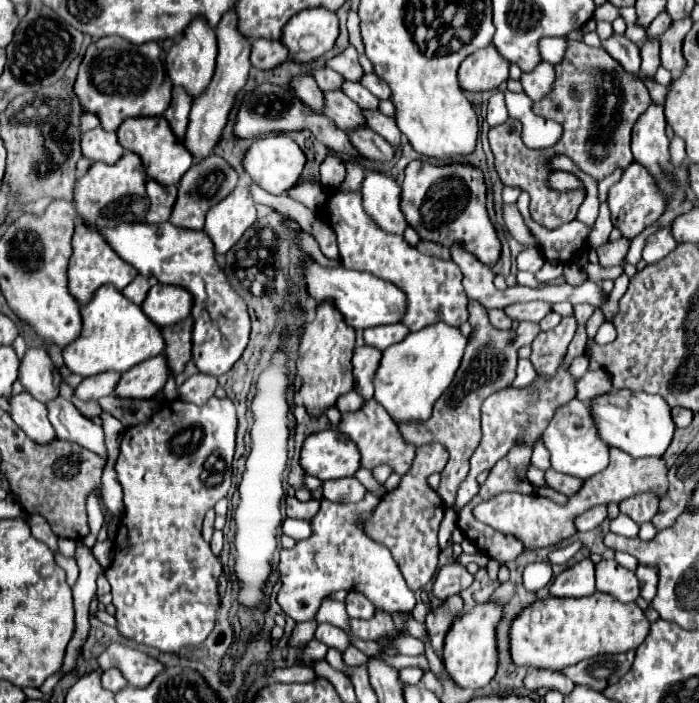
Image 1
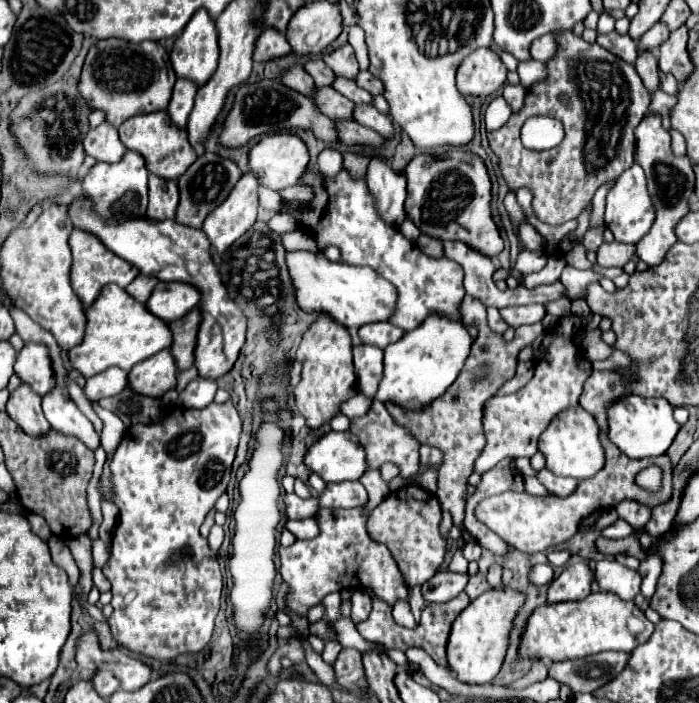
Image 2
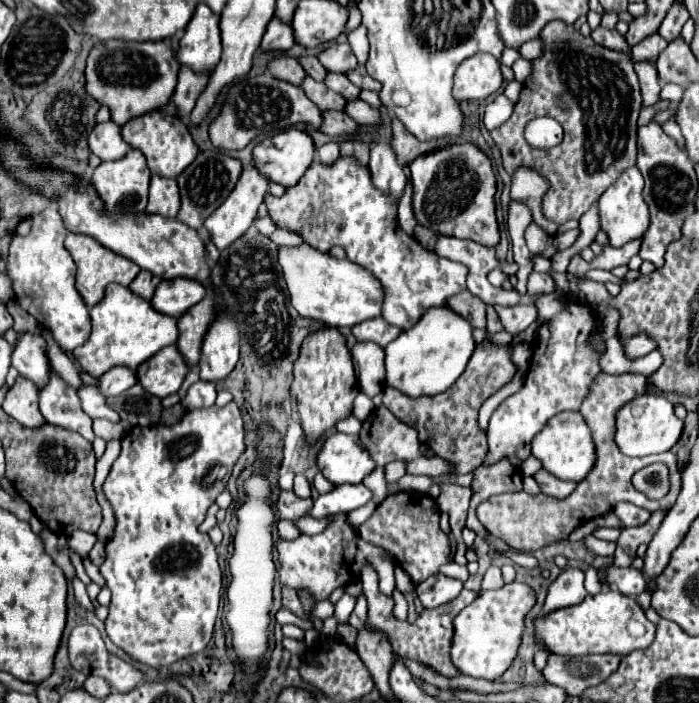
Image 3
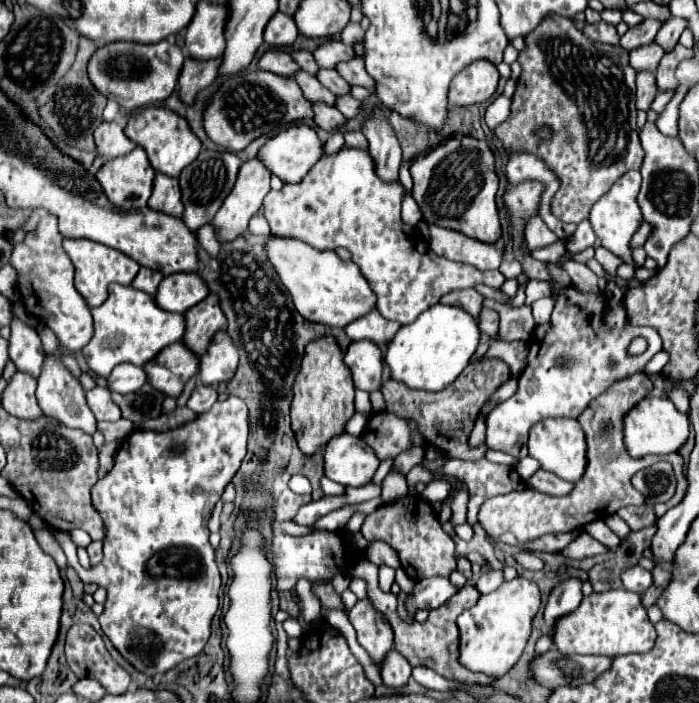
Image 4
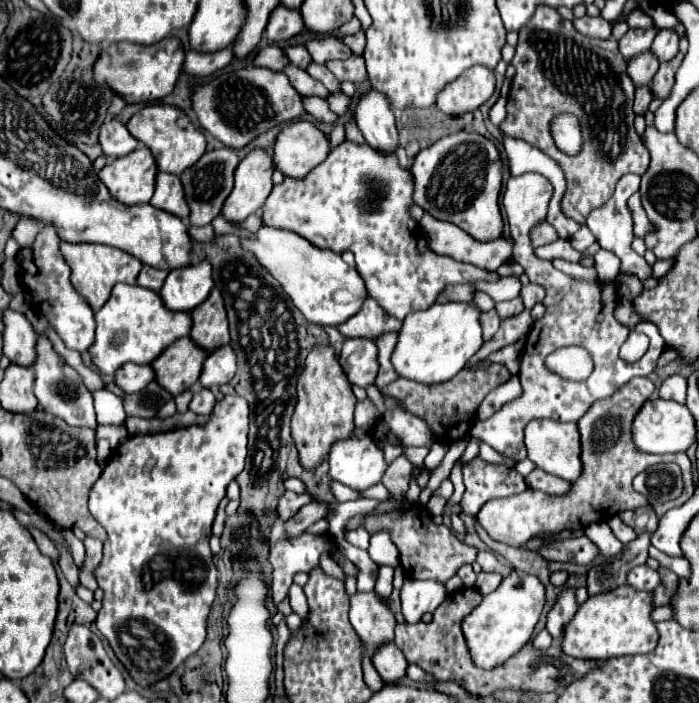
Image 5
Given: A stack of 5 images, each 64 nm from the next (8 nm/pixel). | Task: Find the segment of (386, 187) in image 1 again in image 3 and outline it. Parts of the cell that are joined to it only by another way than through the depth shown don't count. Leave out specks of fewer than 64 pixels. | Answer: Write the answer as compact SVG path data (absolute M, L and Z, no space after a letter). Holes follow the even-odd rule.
M372 142L370 144L370 164L374 184L384 190L394 194L396 198L402 196L404 184L406 184L406 174L404 168L396 160L396 152L392 144L386 142Z

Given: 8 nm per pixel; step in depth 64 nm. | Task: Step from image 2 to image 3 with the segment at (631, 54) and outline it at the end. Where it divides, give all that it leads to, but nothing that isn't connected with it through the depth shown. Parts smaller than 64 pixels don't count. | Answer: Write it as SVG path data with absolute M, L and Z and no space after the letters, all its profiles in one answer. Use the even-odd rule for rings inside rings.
M598 26L592 30L592 38L596 44L602 44L606 48L612 48L612 50L620 50L620 52L628 52L628 44L624 40L622 34L618 34L616 28L604 28L604 26Z

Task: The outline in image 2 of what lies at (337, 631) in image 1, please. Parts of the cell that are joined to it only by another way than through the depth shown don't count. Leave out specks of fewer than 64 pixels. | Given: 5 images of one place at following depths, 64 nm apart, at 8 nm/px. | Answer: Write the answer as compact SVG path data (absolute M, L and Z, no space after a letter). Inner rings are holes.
M320 620L309 626L311 634L320 636L323 640L336 640L336 635L333 629L331 629L326 620Z

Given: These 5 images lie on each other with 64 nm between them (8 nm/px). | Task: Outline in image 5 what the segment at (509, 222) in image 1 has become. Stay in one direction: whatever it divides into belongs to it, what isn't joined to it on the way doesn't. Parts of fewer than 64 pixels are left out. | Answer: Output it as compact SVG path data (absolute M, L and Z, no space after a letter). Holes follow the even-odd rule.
M542 222L542 224L538 224L534 230L532 230L532 246L536 248L536 246L542 246L542 244L550 244L550 242L554 242L558 240L558 234L556 234L556 230L548 224L548 222Z

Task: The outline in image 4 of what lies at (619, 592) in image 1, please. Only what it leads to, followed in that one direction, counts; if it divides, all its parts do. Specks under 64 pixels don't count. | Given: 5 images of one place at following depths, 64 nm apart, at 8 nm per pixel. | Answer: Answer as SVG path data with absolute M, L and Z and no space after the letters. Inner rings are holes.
M632 566L622 574L622 584L626 590L642 594L646 588L652 586L652 574L642 566Z

